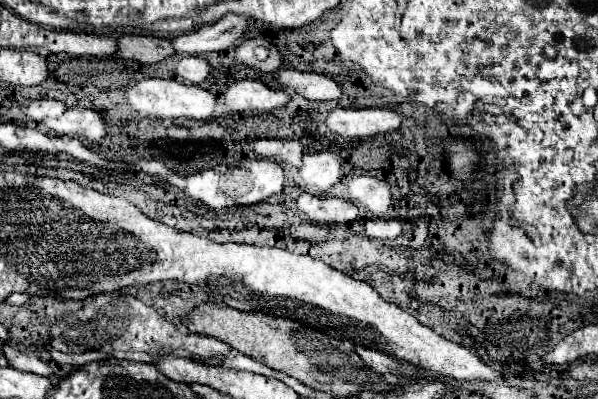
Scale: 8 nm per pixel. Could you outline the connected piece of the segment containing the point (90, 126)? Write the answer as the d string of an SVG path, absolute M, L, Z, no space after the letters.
M67 108L59 118L47 118L45 126L55 136L73 136L87 142L99 142L107 134L103 114L87 108Z

